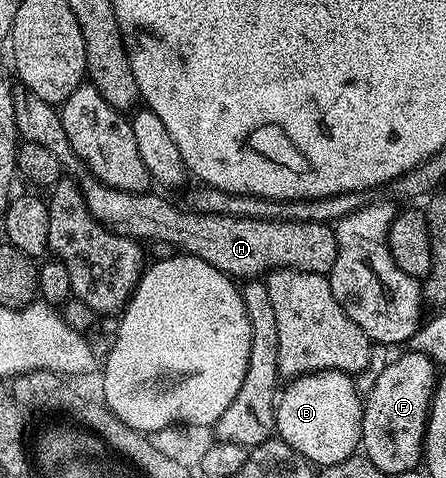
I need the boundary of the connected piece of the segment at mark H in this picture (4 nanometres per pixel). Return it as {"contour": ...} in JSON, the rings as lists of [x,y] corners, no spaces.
{"contour":[[[20,90],[16,98],[16,135],[25,144],[37,144],[50,150],[54,158],[58,158],[61,169],[78,185],[82,198],[90,210],[92,217],[104,228],[109,228],[119,236],[129,236],[131,240],[145,242],[172,242],[177,250],[189,256],[202,258],[202,262],[210,262],[219,272],[225,272],[233,278],[260,278],[278,268],[293,268],[303,272],[319,272],[326,274],[334,266],[334,258],[338,258],[338,242],[336,230],[331,223],[294,222],[293,220],[255,220],[254,218],[234,218],[223,216],[221,212],[197,212],[182,209],[155,196],[155,191],[127,192],[118,190],[97,178],[91,170],[78,158],[74,146],[70,146],[70,138],[66,138],[66,129],[62,127],[62,118],[53,105],[47,104],[30,91]]]}

